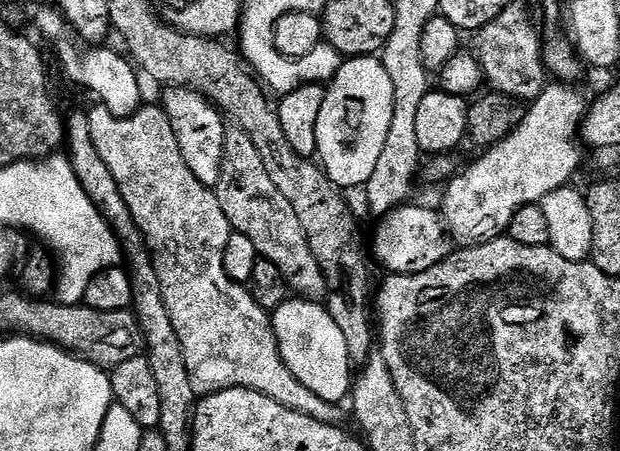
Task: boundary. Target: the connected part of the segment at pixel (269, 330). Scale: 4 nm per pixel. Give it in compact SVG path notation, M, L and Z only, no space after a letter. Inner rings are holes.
M143 104L142 108L136 110L130 117L117 117L112 115L112 111L101 107L95 107L89 110L92 142L96 145L96 150L100 153L100 158L104 159L104 163L108 165L112 178L119 185L120 194L124 197L124 202L128 205L128 210L132 213L142 232L146 245L153 257L156 275L159 276L160 291L163 293L164 303L167 305L168 315L171 316L172 325L176 329L176 333L180 337L180 343L183 345L184 361L187 363L188 376L192 381L192 387L198 395L207 393L219 393L225 389L254 389L258 393L268 395L272 399L276 399L276 403L280 403L289 409L295 409L301 413L307 413L309 417L314 417L317 421L328 421L331 423L341 422L342 413L337 404L320 399L316 395L312 395L312 391L308 391L296 379L296 375L292 375L292 371L288 371L288 367L284 363L284 359L278 350L278 340L274 334L272 317L265 309L261 309L256 303L256 299L251 295L249 288L245 284L238 284L229 278L224 271L224 249L225 244L232 232L228 223L228 215L224 215L224 207L220 207L220 199L217 192L211 186L200 183L200 179L196 179L196 175L192 175L192 171L188 171L188 163L184 163L184 155L180 155L180 143L176 143L176 131L172 131L172 123L168 123L168 115L157 104Z

